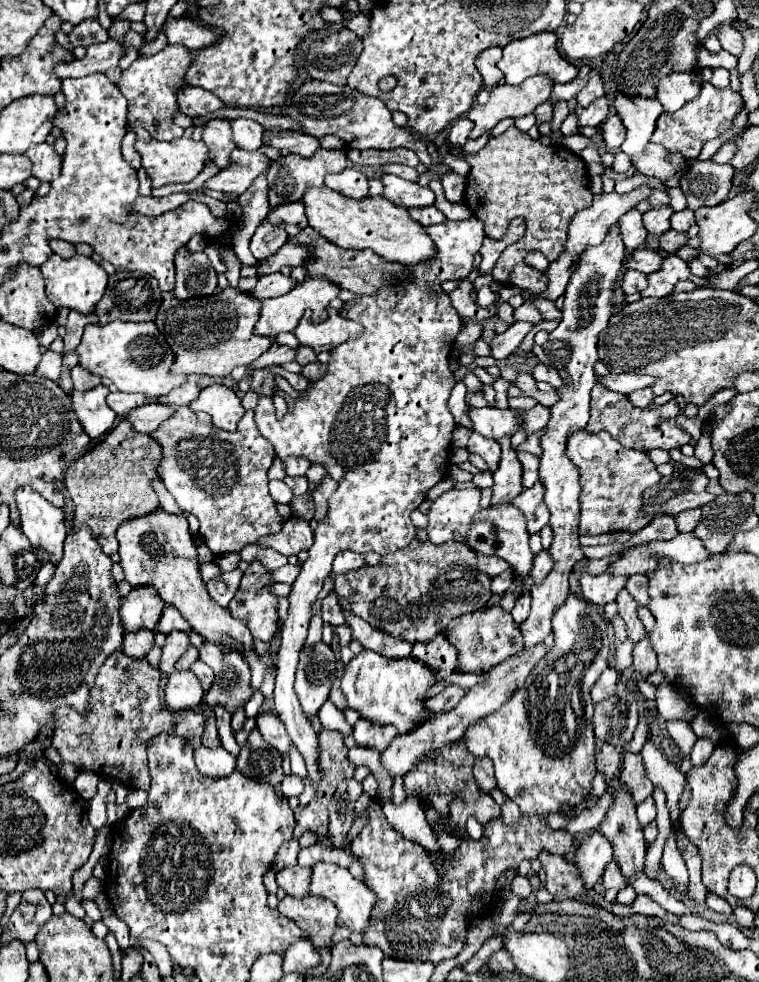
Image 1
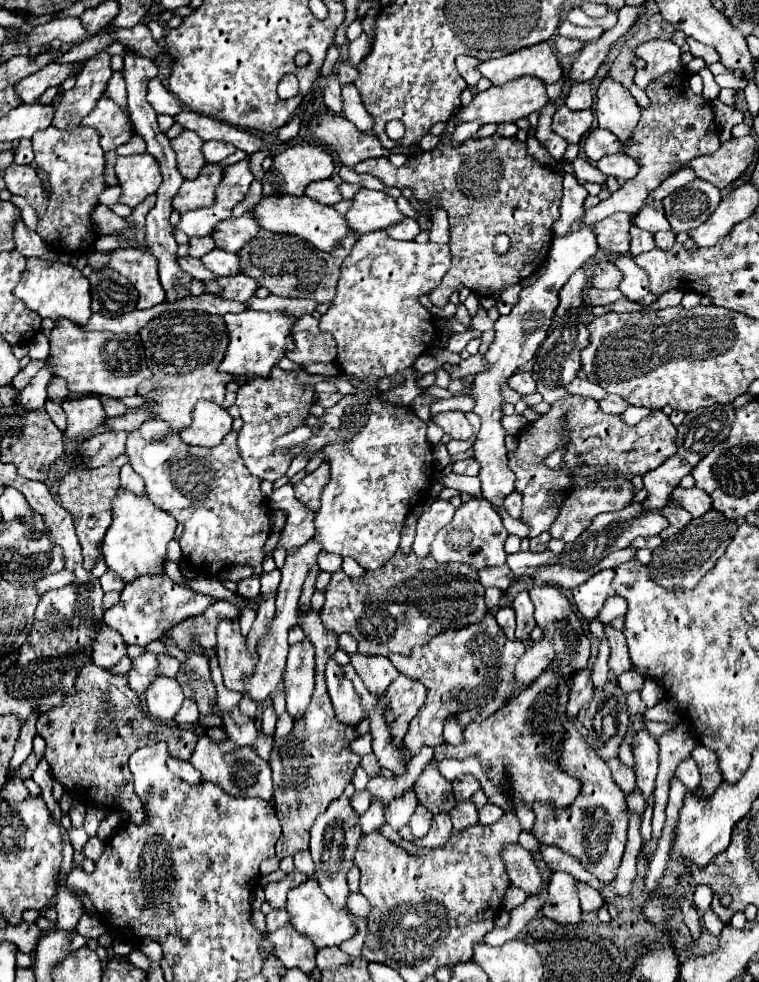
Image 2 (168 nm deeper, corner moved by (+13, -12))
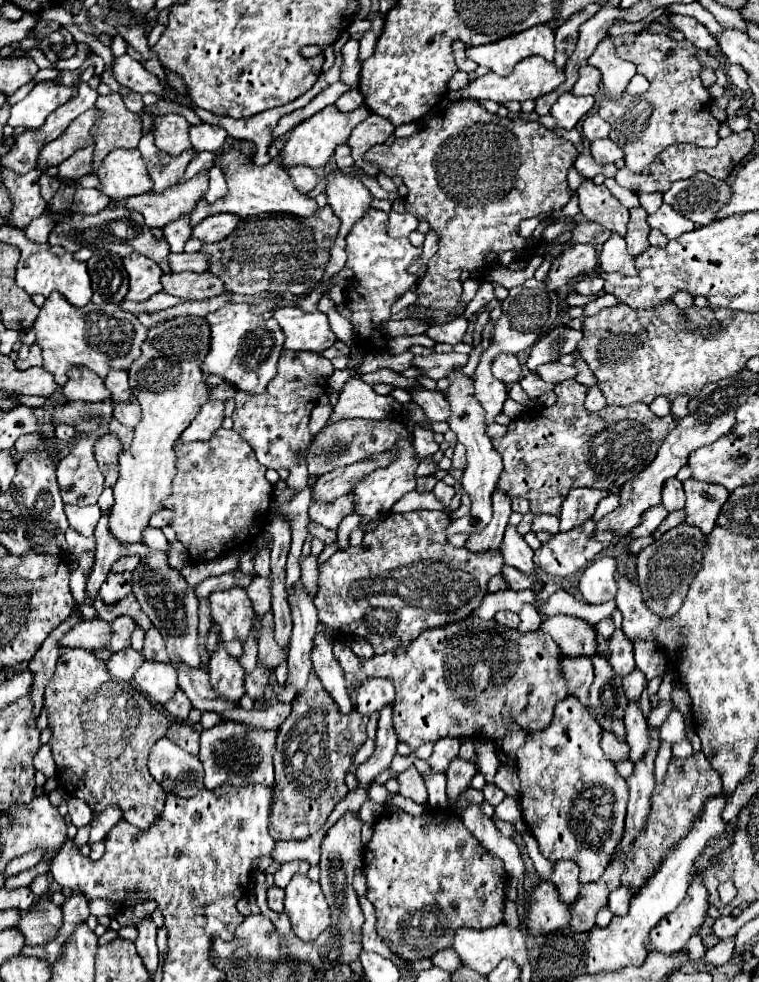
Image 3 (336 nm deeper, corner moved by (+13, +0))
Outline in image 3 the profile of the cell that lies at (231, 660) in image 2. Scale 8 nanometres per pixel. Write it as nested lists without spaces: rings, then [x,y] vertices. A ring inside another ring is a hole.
[[[221,645],[209,661],[209,679],[219,699],[229,699],[229,703],[237,705],[239,699],[245,695],[243,677],[245,671],[239,665],[239,659],[227,655],[227,651]]]

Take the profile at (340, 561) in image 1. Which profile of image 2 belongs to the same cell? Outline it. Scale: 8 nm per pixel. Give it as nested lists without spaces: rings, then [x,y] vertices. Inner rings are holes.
[[[321,553],[317,557],[319,561],[319,569],[327,571],[327,573],[337,573],[341,571],[341,557],[339,555],[331,555],[331,553]]]

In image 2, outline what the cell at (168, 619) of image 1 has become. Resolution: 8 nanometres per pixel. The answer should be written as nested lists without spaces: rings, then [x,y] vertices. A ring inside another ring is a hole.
[[[215,601],[207,611],[199,617],[185,619],[177,623],[175,627],[167,629],[165,635],[181,649],[189,651],[193,647],[193,641],[199,639],[201,647],[215,647],[215,629],[221,619],[233,619],[239,615],[239,609],[227,601]]]

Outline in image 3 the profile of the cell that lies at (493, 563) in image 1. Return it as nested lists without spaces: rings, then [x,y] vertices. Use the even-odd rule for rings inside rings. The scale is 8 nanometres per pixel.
[[[503,565],[503,577],[509,581],[509,585],[511,585],[511,589],[515,589],[515,591],[521,591],[521,589],[531,589],[533,591],[533,587],[535,587],[535,579],[531,579],[531,575],[523,575],[519,569],[515,569],[515,567],[507,567],[507,565]]]

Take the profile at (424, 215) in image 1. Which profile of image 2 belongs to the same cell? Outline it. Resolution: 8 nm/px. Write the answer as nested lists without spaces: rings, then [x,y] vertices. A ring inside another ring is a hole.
[[[405,217],[399,225],[393,225],[393,227],[389,227],[387,229],[387,233],[389,233],[389,237],[393,237],[393,239],[403,239],[403,241],[413,241],[419,233],[421,233],[421,227],[419,227],[419,223],[415,221],[415,219],[409,219],[409,217]]]

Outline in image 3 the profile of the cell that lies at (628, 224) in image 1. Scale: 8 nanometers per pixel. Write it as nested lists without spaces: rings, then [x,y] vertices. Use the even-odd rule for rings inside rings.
[[[585,179],[577,189],[577,195],[581,213],[587,221],[595,221],[609,231],[625,235],[629,209],[623,207],[605,185],[595,185],[591,179]]]

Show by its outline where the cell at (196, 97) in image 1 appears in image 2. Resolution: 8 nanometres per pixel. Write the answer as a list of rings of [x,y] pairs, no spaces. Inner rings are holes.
[[[155,77],[149,81],[149,93],[147,93],[147,101],[151,103],[151,107],[157,113],[165,113],[165,115],[179,115],[183,111],[179,99],[175,99],[175,95],[171,91],[167,91],[167,87]]]

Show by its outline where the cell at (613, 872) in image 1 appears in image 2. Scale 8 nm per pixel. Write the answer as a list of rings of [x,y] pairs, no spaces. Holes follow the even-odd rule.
[[[579,883],[577,889],[579,889],[579,899],[581,899],[583,911],[597,911],[599,907],[603,907],[603,897],[599,895],[599,891],[589,887],[587,883]]]

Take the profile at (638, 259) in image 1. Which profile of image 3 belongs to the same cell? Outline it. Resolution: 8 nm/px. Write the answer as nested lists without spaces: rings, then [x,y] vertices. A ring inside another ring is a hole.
[[[573,245],[569,249],[563,251],[563,255],[559,255],[553,263],[551,269],[547,273],[547,287],[551,287],[551,291],[557,291],[559,287],[565,285],[567,279],[573,279],[577,275],[589,275],[593,273],[597,267],[597,253],[593,245]]]

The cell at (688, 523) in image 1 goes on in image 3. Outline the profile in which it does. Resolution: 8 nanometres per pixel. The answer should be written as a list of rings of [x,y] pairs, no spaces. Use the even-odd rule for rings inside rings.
[[[675,477],[675,479],[667,479],[667,483],[663,485],[663,505],[669,511],[677,511],[685,507],[685,493],[683,493],[683,483]]]

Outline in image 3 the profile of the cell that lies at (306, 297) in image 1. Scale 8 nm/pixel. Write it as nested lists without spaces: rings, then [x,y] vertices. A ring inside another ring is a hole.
[[[247,303],[225,305],[213,313],[209,313],[207,323],[211,327],[211,343],[209,353],[201,363],[201,371],[207,375],[219,375],[235,389],[245,393],[263,393],[267,383],[277,373],[277,359],[283,349],[285,335],[281,327],[275,323],[271,311],[253,315]]]

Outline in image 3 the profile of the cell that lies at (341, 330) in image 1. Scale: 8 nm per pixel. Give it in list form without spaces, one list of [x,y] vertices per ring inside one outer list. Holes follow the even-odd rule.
[[[281,307],[273,311],[273,317],[285,335],[285,349],[321,353],[337,341],[327,323],[327,315],[321,311],[307,313],[297,307]]]

